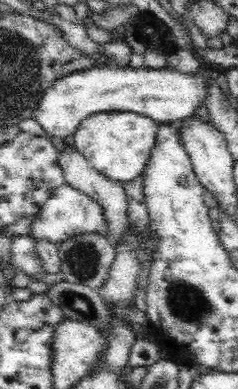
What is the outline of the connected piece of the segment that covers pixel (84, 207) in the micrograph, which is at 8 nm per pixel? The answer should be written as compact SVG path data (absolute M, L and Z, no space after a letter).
M67 182L52 190L50 197L41 205L30 227L31 238L47 239L53 243L63 242L76 234L87 231L99 231L105 236L108 234L102 206L93 198L89 198L88 194L77 190Z

